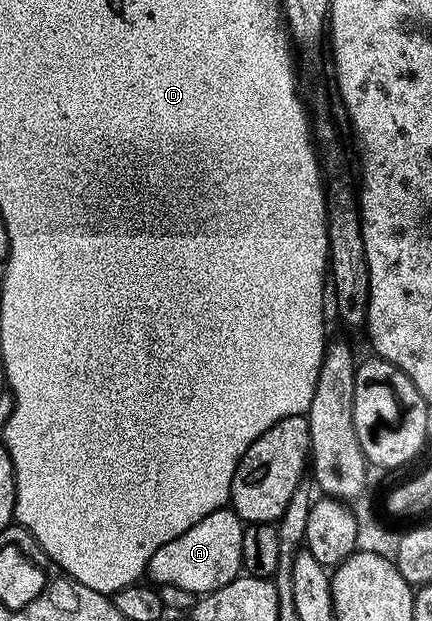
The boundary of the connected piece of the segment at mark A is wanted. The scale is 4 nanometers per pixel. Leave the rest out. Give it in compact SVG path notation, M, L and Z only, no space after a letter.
M225 507L204 516L170 543L160 547L151 556L145 576L154 585L174 585L195 595L212 593L218 587L225 586L242 573L242 535L245 522L237 513Z

